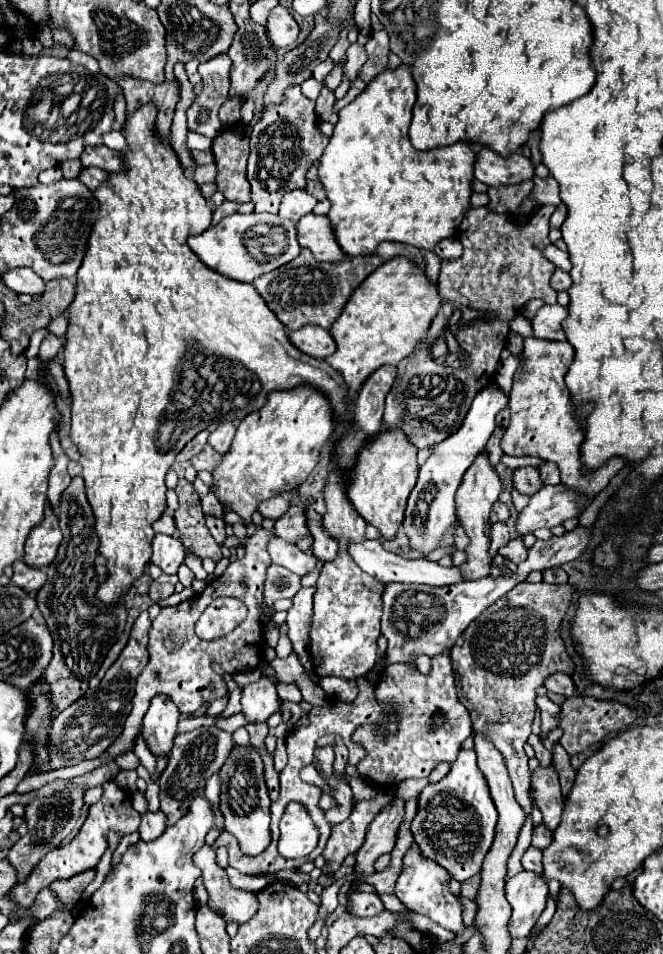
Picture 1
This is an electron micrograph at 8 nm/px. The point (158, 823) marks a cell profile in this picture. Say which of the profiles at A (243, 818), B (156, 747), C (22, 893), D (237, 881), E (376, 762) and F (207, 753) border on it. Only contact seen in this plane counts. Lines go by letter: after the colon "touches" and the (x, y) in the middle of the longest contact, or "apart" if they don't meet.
A: apart
B: apart
C: touches (139, 821)
D: apart
E: apart
F: touches (164, 816)

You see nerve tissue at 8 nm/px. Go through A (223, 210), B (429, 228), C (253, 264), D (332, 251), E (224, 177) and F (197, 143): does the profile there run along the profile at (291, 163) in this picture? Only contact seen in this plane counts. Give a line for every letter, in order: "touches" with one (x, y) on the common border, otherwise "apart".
A: touches (253, 204)
B: touches (324, 149)
C: touches (265, 212)
D: apart
E: touches (246, 170)
F: apart

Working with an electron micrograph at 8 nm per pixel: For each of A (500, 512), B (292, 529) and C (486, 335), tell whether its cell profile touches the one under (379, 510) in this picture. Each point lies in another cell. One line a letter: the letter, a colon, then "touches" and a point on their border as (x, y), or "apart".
A: apart
B: apart
C: touches (404, 436)

